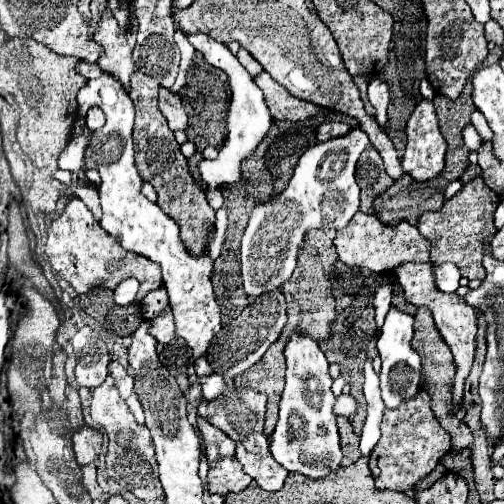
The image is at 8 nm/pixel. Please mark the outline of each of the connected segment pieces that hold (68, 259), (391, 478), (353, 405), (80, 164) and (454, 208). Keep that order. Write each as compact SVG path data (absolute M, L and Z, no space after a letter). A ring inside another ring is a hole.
M71 199L67 209L57 219L51 221L51 225L47 227L45 253L55 273L61 279L65 279L79 295L87 293L93 287L115 289L123 279L129 277L135 277L141 283L139 299L143 299L149 291L161 285L159 265L155 265L147 257L139 257L135 253L123 251L121 245L117 245L115 239L94 219L81 199Z
M419 391L415 399L405 401L399 409L387 411L381 423L381 439L371 451L369 469L375 479L377 489L391 489L391 491L409 491L413 489L423 477L427 477L439 459L451 451L451 435L441 427L433 409L431 409L431 395Z
M349 393L349 395L339 395L337 397L337 403L335 403L335 413L337 415L343 415L343 417L349 417L349 415L353 415L355 411L357 411L357 401L355 401L355 397Z
M85 125L83 133L75 135L67 149L59 157L59 169L67 169L73 173L83 173L87 169L87 159L85 159L85 149L91 141L91 129Z
M473 179L465 183L463 189L441 207L441 211L423 213L417 221L417 229L431 243L431 261L435 265L455 263L463 277L483 279L487 275L483 269L483 253L489 253L491 237L497 233L493 213L499 201L501 199L493 189L489 189L481 179Z

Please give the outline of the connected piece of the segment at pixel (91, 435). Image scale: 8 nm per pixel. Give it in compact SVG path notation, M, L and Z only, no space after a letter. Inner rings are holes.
M83 427L81 431L77 431L73 435L73 451L75 451L77 463L79 465L93 463L101 453L101 445L103 445L103 435L99 431L89 427Z

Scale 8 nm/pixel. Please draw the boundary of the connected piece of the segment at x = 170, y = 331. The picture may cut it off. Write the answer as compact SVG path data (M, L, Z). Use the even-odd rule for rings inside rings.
M165 309L163 315L153 319L151 335L163 345L167 345L167 341L175 339L175 319L171 317L171 309Z

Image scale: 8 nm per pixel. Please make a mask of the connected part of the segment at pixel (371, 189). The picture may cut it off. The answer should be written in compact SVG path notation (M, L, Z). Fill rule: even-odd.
M375 147L365 149L357 161L357 185L361 187L361 211L373 213L375 197L379 197L379 193L385 193L393 183L395 181L385 173L385 165L377 149Z

